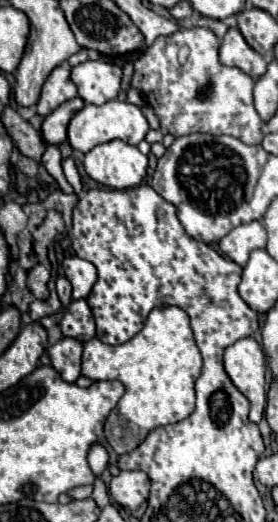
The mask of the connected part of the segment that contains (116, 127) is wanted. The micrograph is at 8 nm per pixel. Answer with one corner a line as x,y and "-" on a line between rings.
108,101
104,105
84,105
72,119
70,119
70,125
68,125
68,143
74,151
80,151
80,153
88,153
92,147
100,145
100,143
106,143
106,141
112,141
112,139
122,139
130,145
138,145
146,133
148,133
148,121
146,117
142,115
140,107
128,103
128,101

